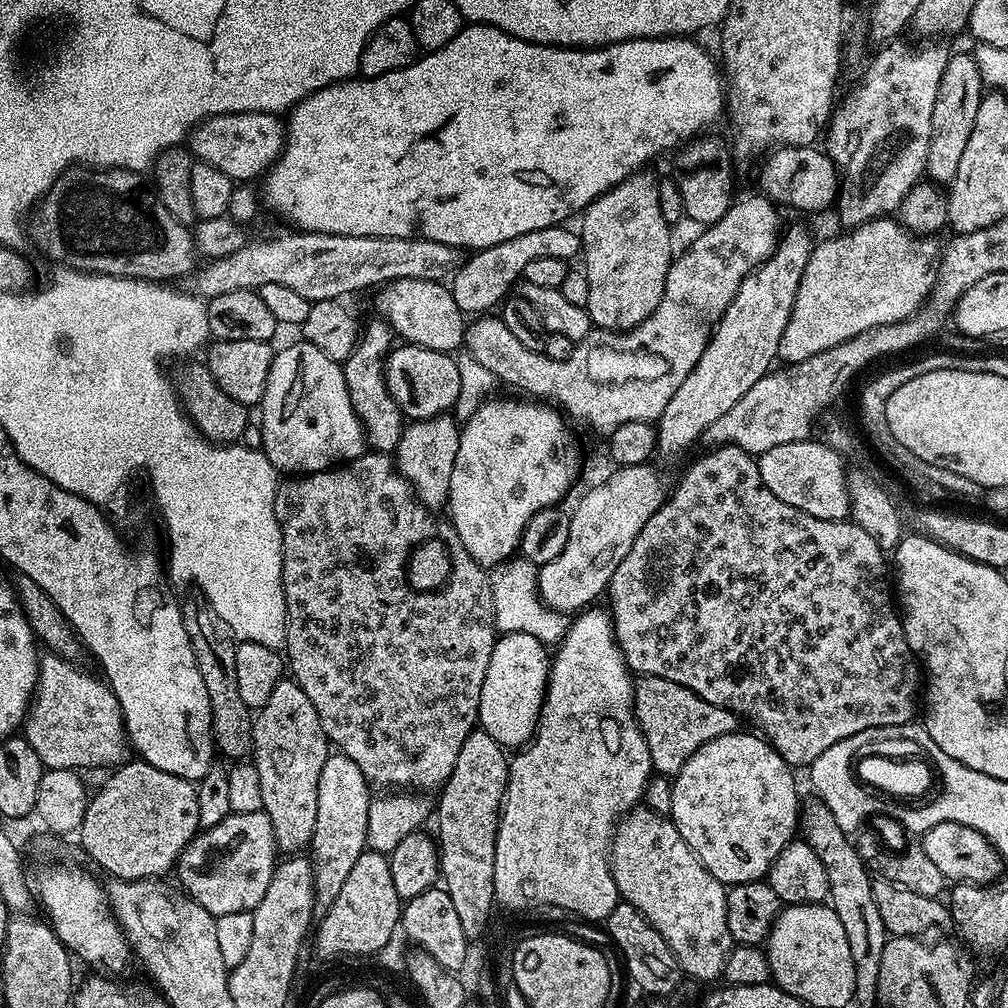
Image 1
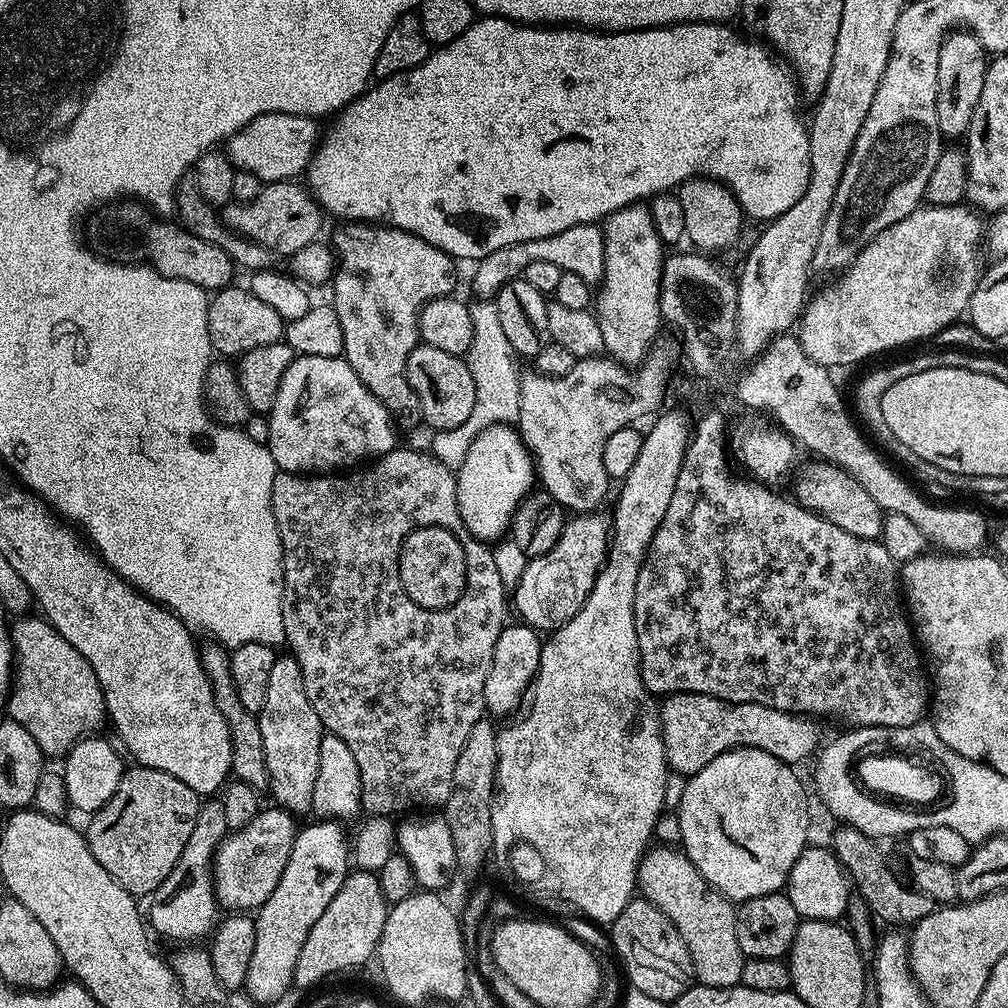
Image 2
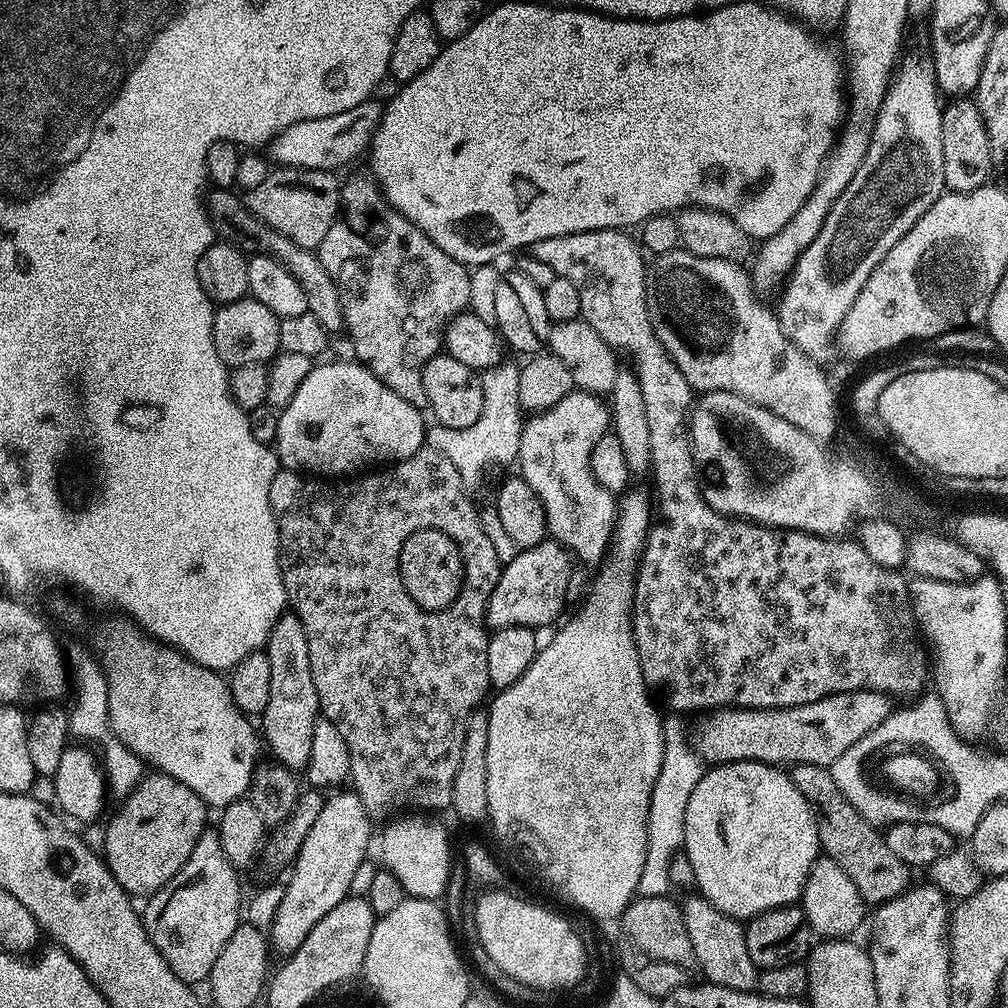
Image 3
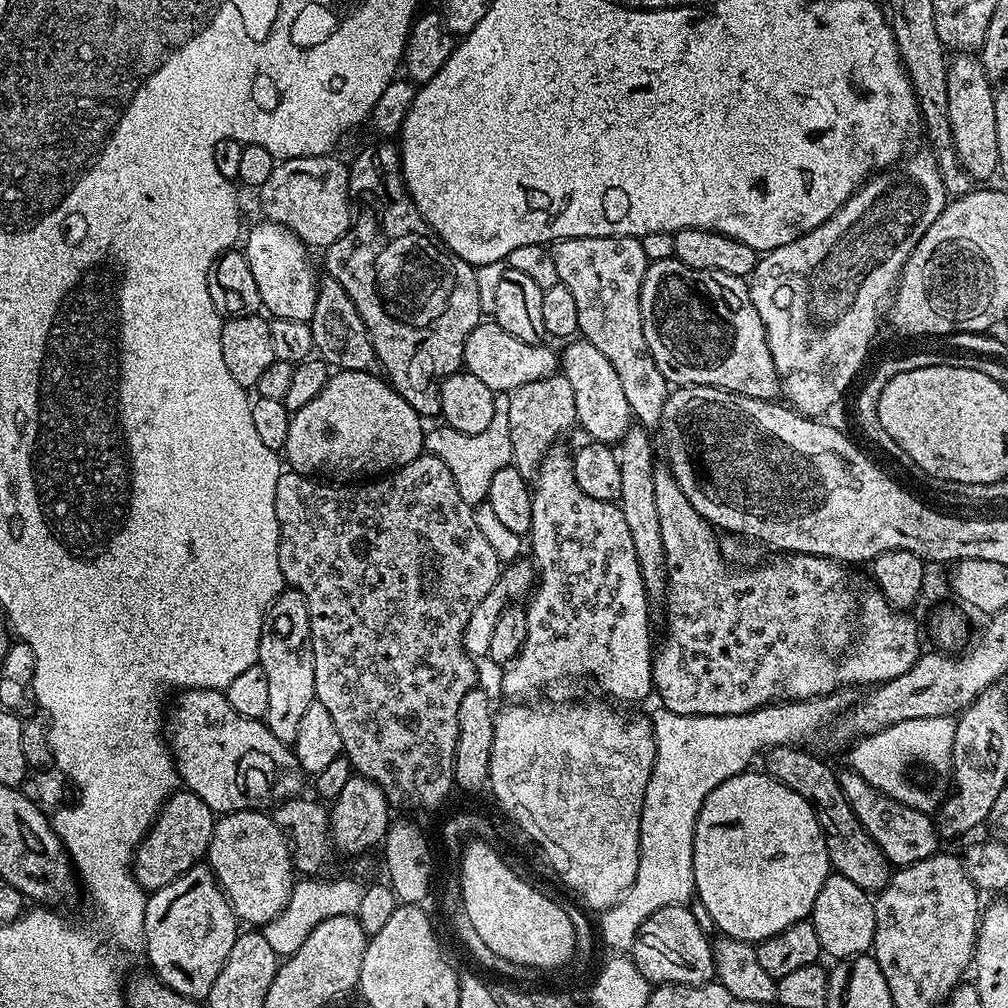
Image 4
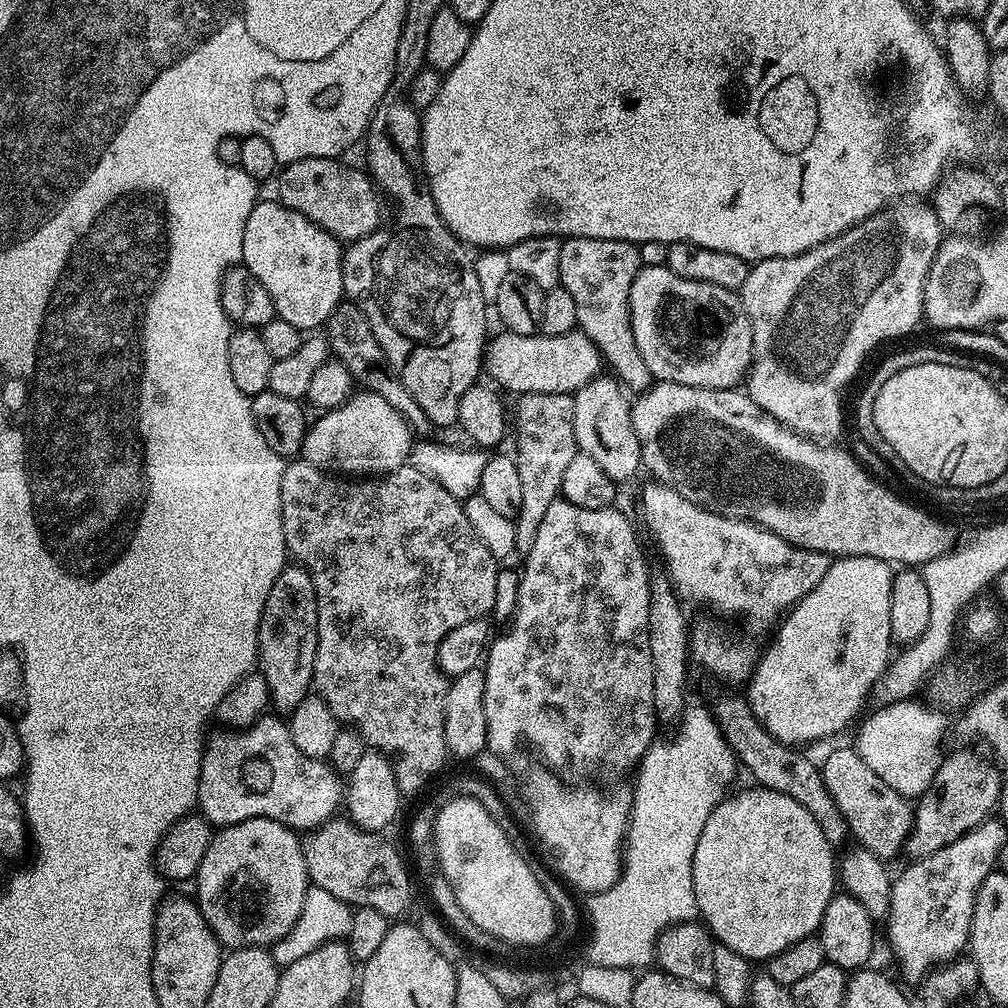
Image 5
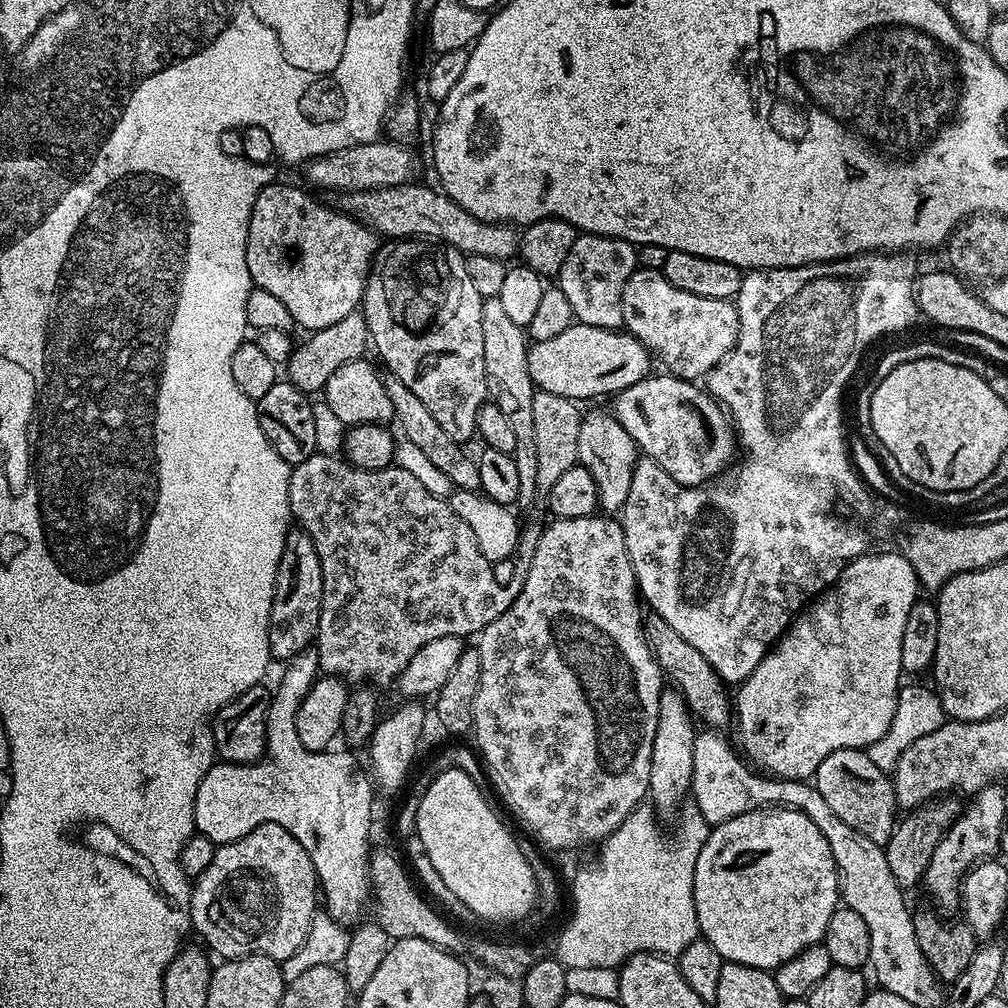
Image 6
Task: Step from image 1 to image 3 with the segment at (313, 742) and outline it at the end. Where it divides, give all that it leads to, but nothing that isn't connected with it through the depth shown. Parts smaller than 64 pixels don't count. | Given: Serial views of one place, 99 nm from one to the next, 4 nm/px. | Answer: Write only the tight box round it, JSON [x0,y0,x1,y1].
[262,610,321,770]

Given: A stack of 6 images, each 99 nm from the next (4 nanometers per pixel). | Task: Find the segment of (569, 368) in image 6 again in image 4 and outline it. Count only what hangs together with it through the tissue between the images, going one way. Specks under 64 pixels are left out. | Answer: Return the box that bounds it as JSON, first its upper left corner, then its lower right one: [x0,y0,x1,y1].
[463,318,558,394]

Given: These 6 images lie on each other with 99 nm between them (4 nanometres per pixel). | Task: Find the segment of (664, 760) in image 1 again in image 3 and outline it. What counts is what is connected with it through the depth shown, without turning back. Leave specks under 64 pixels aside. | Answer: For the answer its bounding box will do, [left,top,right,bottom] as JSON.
[695,690,893,768]

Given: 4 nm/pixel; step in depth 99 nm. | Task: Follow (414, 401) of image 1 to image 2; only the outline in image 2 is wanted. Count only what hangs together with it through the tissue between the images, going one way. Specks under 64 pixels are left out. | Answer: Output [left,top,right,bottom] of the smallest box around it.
[406,342,474,430]

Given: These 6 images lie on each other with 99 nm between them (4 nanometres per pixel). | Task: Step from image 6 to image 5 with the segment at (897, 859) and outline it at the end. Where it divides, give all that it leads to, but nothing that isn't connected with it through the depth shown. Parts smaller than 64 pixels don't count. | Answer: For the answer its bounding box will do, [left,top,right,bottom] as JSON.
[902,752,1001,861]

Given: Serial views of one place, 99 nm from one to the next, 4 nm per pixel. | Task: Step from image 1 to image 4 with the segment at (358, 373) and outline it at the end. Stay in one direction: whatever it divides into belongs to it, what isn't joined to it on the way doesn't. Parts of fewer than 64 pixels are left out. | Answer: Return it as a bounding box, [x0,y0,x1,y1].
[323,138,482,418]

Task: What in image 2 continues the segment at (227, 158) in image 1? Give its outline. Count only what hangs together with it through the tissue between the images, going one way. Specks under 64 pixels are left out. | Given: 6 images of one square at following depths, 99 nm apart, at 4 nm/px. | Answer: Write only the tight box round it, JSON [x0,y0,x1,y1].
[226,114,322,184]

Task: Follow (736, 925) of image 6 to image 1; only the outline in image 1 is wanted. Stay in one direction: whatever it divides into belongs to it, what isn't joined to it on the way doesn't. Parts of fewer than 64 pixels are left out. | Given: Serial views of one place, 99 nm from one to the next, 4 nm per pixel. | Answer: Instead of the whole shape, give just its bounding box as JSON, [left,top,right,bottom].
[670,730,802,886]

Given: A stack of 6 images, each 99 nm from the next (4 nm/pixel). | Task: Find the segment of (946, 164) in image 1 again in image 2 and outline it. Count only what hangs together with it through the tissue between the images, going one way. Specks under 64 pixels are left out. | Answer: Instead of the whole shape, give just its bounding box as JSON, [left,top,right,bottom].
[938,30,990,142]

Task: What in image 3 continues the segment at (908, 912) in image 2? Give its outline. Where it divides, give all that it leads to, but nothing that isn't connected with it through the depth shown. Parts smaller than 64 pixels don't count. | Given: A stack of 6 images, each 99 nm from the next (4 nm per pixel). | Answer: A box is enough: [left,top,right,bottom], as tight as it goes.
[790,764,908,906]

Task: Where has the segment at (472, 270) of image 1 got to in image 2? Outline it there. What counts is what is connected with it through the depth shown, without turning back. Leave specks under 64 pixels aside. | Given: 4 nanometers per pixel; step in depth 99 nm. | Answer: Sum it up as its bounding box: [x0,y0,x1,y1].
[472,223,606,298]

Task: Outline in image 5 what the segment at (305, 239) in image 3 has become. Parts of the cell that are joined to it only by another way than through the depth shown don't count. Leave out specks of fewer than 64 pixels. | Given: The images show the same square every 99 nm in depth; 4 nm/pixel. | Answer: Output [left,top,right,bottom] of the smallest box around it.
[278,158,384,242]

